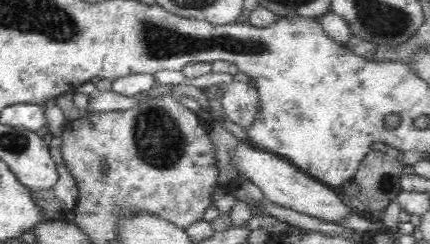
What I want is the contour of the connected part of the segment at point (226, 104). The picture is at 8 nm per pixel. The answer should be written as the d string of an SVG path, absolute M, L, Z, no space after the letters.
M232 81L225 86L220 98L223 110L231 122L247 130L256 119L258 111L258 92L251 82Z

